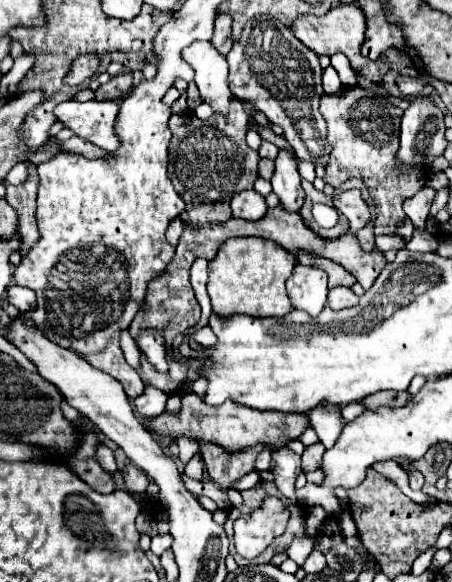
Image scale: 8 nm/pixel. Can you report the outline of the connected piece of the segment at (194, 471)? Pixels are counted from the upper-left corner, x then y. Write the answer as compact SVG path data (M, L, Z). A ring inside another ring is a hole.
M196 454L184 468L184 474L192 480L202 480L202 472L204 472L204 462L200 458L200 454Z

